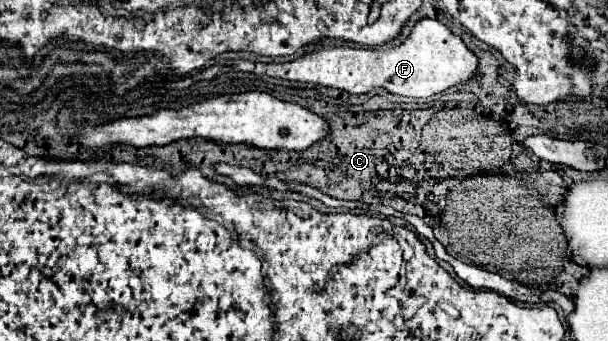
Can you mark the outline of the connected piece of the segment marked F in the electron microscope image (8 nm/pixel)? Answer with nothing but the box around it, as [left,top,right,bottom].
[259,18,477,98]

